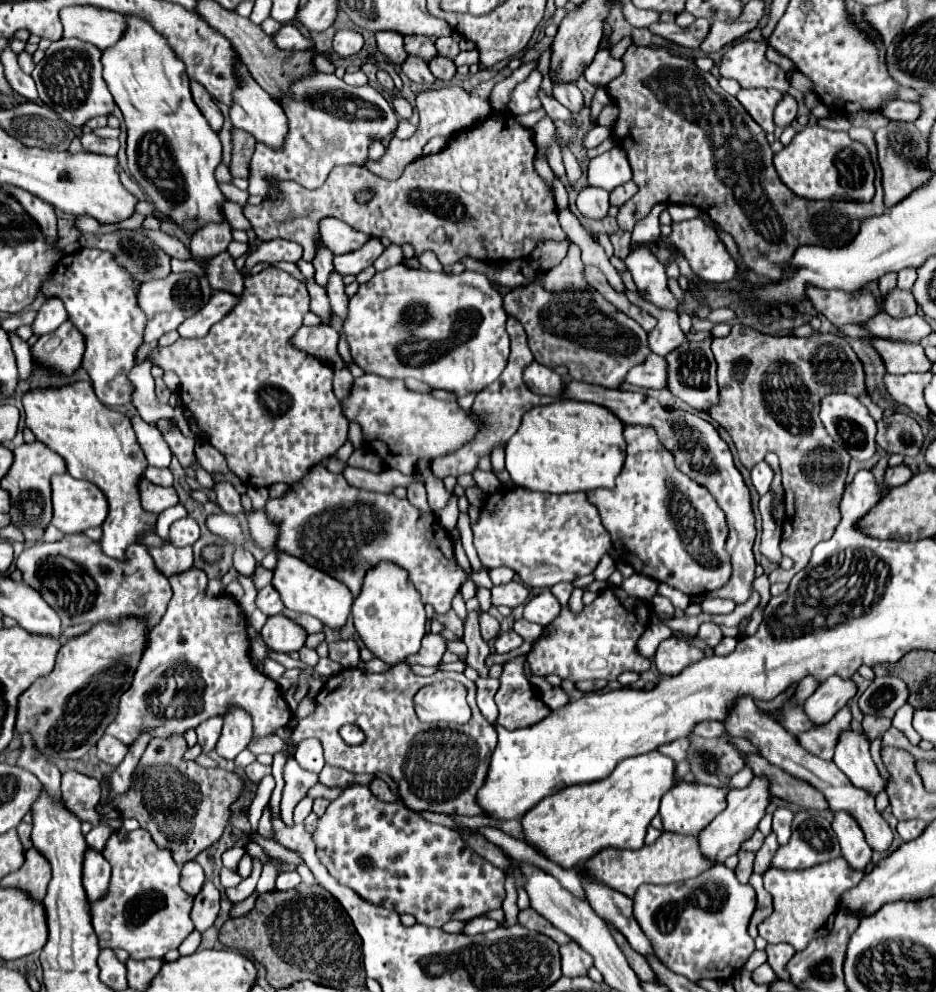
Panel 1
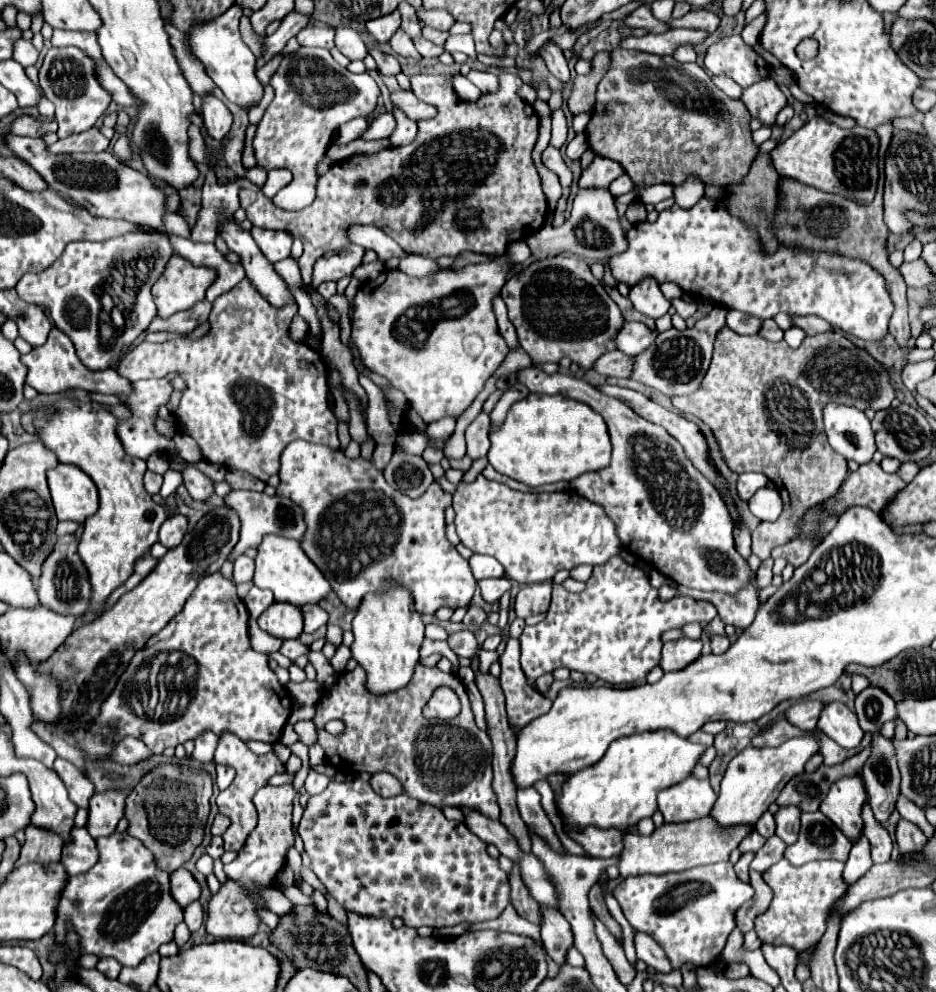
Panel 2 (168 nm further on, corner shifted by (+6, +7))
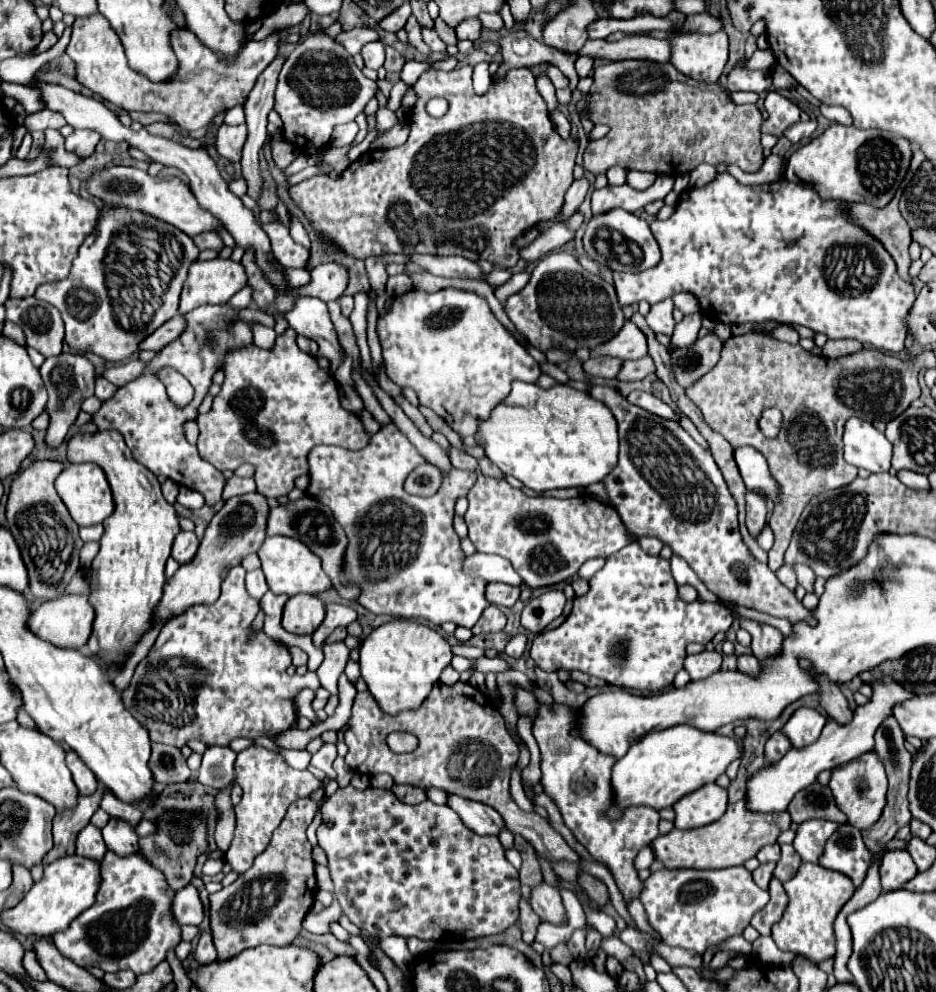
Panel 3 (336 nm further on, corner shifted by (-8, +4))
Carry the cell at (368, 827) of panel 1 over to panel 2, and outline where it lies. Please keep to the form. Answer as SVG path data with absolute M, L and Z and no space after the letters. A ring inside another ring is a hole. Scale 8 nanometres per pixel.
M360 779L342 781L342 783L340 781L330 781L330 785L320 795L312 795L308 799L308 805L304 809L304 817L300 821L298 833L304 841L304 851L310 857L312 871L316 873L316 877L324 883L328 893L338 901L338 905L344 911L356 911L356 915L368 915L368 917L380 917L380 919L400 917L404 921L404 925L412 927L412 929L418 929L422 925L442 929L442 927L454 927L454 925L460 925L460 923L478 923L478 921L496 919L506 909L506 905L510 903L508 875L498 867L498 859L492 859L486 853L486 843L476 839L476 835L472 835L466 829L464 823L446 819L438 807L432 807L430 803L422 803L418 799L412 799L406 793L384 799L384 797L376 795L374 789L370 787L370 783L366 783L366 781L360 781Z

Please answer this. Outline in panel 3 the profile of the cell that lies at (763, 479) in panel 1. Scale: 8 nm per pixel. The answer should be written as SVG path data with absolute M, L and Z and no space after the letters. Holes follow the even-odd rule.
M752 490L746 492L746 526L752 536L756 536L758 530L762 530L762 526L766 524L766 512L768 512L766 504L768 502L764 496Z

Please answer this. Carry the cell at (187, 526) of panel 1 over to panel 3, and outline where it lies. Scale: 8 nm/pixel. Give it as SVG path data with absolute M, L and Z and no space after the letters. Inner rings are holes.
M180 530L178 538L174 540L174 546L172 546L172 558L178 560L178 564L186 564L186 562L190 562L190 558L194 558L196 550L198 550L196 534Z

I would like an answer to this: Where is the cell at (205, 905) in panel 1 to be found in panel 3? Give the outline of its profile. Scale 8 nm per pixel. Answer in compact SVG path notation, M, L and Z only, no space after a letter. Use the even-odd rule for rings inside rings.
M202 932L200 940L194 948L194 956L198 960L198 964L206 964L206 962L214 962L216 960L216 948L212 942L212 934L210 932Z

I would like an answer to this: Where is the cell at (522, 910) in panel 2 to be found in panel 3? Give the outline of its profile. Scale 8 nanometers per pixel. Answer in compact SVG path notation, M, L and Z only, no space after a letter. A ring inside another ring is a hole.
M514 836L514 848L522 856L520 882L526 884L528 888L540 886L542 884L542 870L540 870L540 862L538 862L536 850L530 846L530 842L526 842L524 838L518 838L518 836Z

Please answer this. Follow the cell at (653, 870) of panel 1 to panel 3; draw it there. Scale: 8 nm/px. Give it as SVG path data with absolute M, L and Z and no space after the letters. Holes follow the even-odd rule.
M744 800L736 804L728 804L728 810L722 818L712 822L710 826L678 830L674 828L666 836L658 836L650 846L654 848L654 856L664 868L696 868L696 870L712 870L712 868L730 868L740 866L748 858L754 858L758 850L766 844L774 844L780 830L790 826L790 814L750 814L744 806Z

